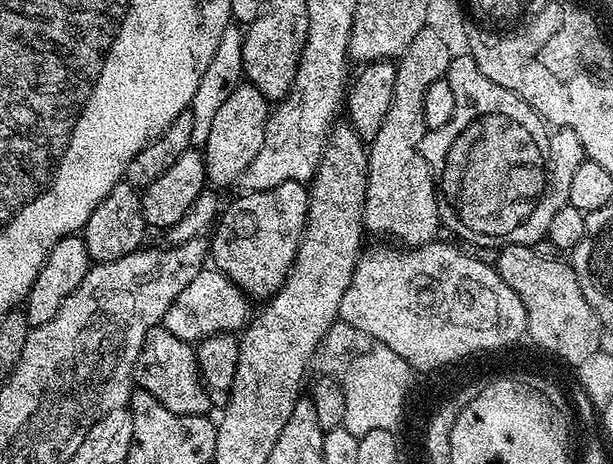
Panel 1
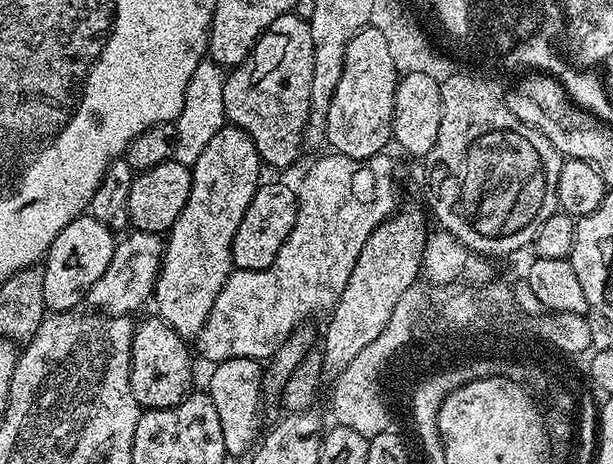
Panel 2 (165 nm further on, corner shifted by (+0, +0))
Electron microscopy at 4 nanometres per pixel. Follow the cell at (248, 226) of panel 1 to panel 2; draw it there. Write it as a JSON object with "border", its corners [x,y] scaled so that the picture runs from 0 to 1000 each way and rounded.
{"border":[[[426,394],[395,470],[395,487],[388,487],[388,504],[382,504],[380,571],[401,586],[427,582],[440,573],[447,556],[454,556],[454,539],[460,539],[460,522],[467,522],[473,496],[480,496],[488,450],[489,433],[481,403],[468,405],[463,397]]]}

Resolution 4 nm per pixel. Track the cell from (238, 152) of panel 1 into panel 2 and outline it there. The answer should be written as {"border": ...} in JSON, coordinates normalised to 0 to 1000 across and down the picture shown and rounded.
{"border":[[[367,272],[336,306],[323,349],[312,356],[313,407],[310,427],[303,427],[303,444],[297,444],[297,461],[284,478],[284,487],[271,502],[268,558],[261,565],[261,588],[254,593],[251,623],[253,670],[263,690],[269,690],[287,718],[302,728],[326,722],[330,703],[343,677],[343,659],[349,659],[349,642],[356,642],[356,625],[369,608],[369,599],[382,584],[378,565],[378,524],[382,504],[388,504],[388,487],[395,487],[395,470],[414,427],[418,407],[427,394],[424,381],[427,347],[414,306],[393,276]]]}

